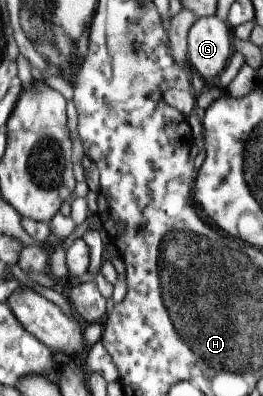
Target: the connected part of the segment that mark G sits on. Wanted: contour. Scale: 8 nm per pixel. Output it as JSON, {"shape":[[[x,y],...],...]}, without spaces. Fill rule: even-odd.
{"shape":[[[218,16],[198,17],[187,33],[189,70],[210,82],[225,68],[230,57],[229,28]]]}

